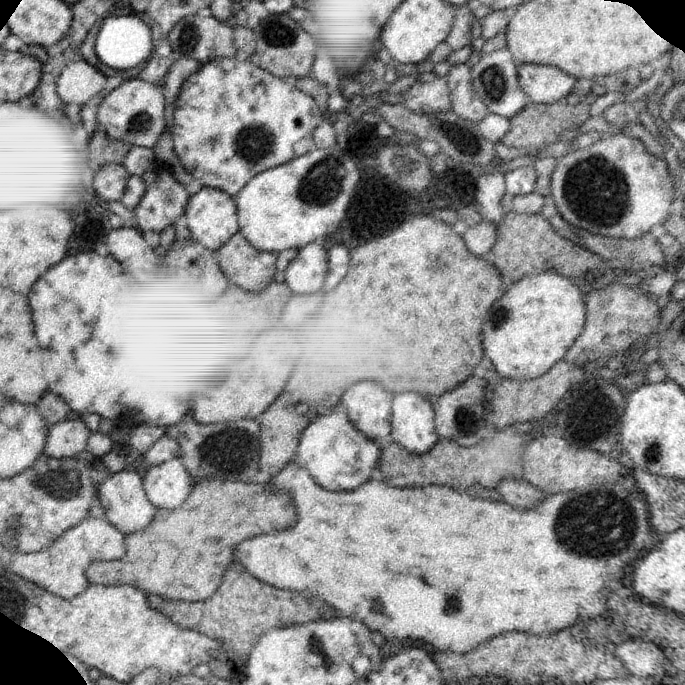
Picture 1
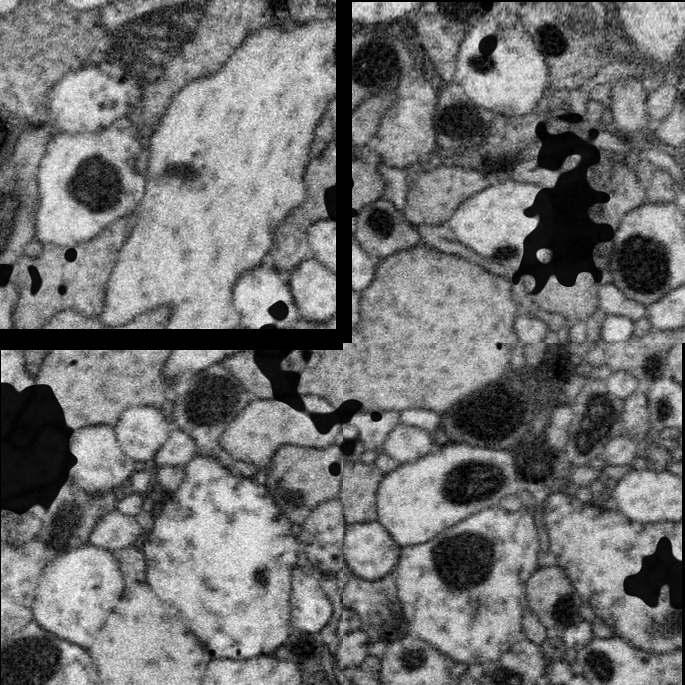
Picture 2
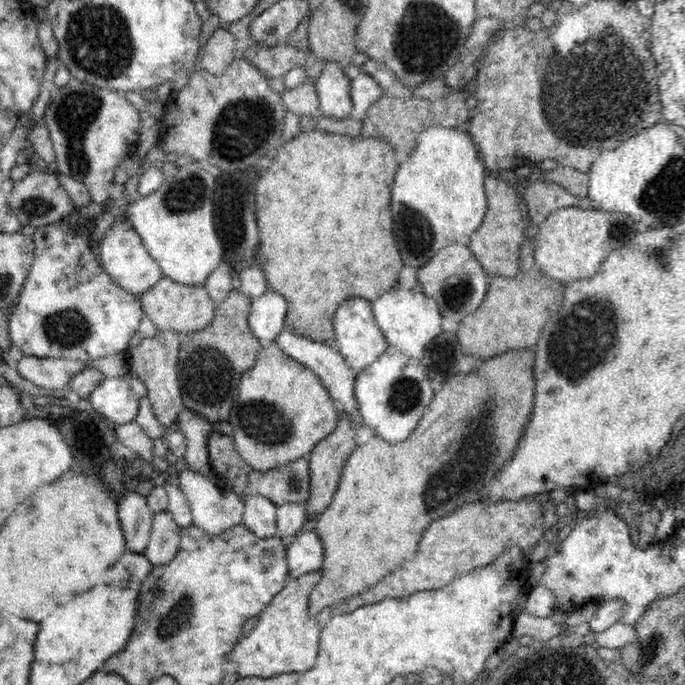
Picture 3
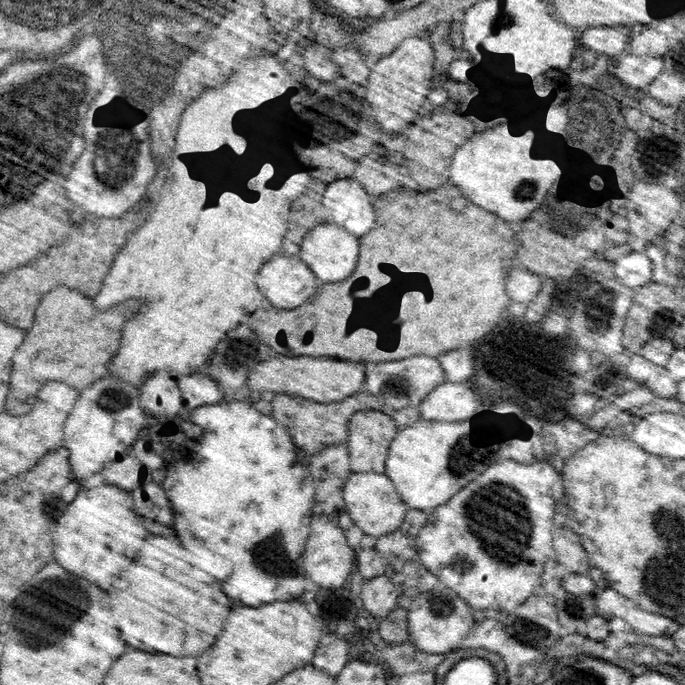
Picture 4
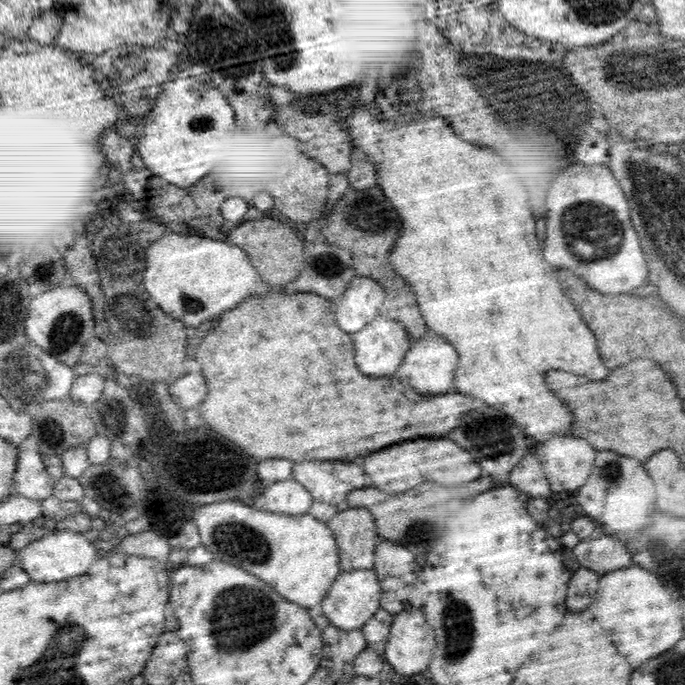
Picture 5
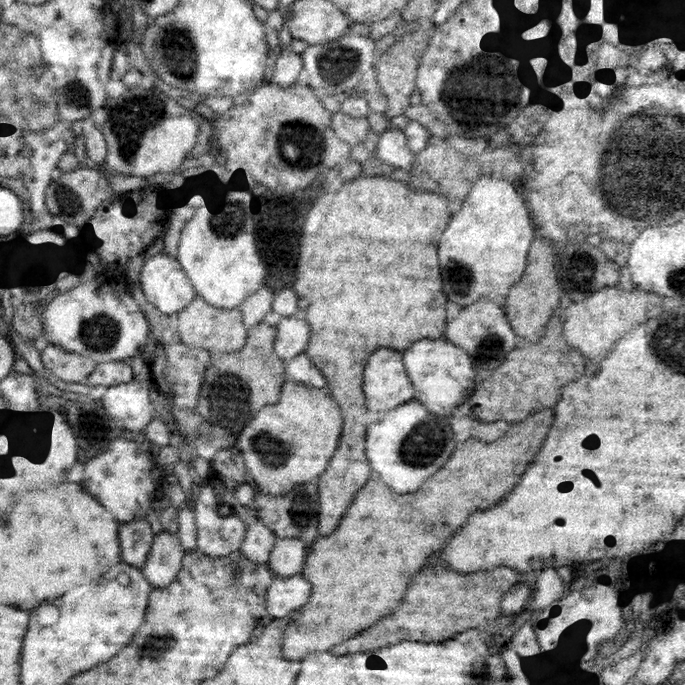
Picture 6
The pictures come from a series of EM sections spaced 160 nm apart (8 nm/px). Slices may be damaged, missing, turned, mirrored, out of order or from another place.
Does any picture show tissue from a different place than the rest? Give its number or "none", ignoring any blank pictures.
none

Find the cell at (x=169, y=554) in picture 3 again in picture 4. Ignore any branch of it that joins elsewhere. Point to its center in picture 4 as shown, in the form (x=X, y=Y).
(x=125, y=473)

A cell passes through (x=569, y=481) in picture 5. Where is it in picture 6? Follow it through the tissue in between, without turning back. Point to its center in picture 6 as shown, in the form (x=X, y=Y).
(x=286, y=561)

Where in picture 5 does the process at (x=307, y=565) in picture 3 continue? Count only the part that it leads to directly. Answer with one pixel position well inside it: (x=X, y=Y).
(x=620, y=495)

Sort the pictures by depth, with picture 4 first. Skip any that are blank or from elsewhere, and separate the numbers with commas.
4, 5, 2, 1, 6, 3

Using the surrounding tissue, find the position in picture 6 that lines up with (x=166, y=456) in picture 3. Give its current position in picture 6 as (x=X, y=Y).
(x=177, y=468)

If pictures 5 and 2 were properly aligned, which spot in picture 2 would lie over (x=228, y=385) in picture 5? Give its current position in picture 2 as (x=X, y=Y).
(x=481, y=330)

